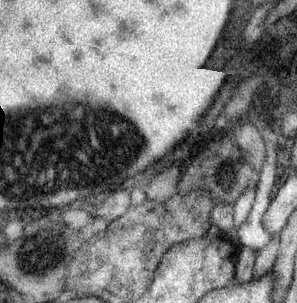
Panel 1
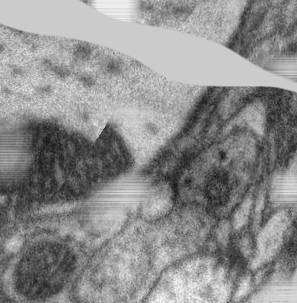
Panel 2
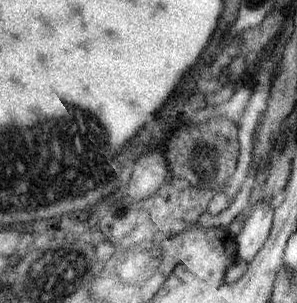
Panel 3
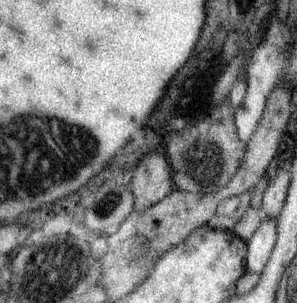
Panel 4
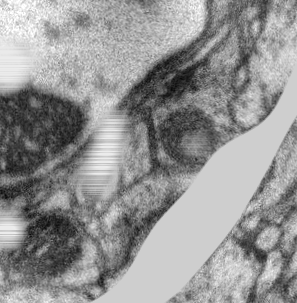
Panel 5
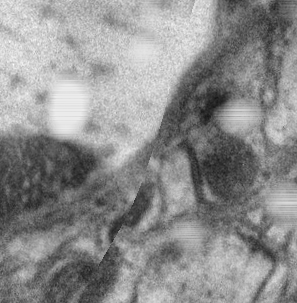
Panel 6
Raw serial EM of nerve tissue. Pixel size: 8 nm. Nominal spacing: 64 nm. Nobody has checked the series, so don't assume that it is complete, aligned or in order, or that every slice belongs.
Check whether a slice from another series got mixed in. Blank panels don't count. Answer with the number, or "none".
none

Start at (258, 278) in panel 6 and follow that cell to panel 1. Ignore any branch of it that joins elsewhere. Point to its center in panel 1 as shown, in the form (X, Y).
(189, 271)

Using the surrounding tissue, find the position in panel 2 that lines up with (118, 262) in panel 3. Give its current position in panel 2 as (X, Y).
(113, 258)

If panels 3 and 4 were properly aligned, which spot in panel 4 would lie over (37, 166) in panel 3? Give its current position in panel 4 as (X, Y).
(19, 168)

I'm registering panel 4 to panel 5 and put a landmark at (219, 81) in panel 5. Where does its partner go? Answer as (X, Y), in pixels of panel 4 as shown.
(220, 92)

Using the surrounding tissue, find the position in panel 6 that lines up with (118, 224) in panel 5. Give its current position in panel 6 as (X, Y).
(154, 251)

